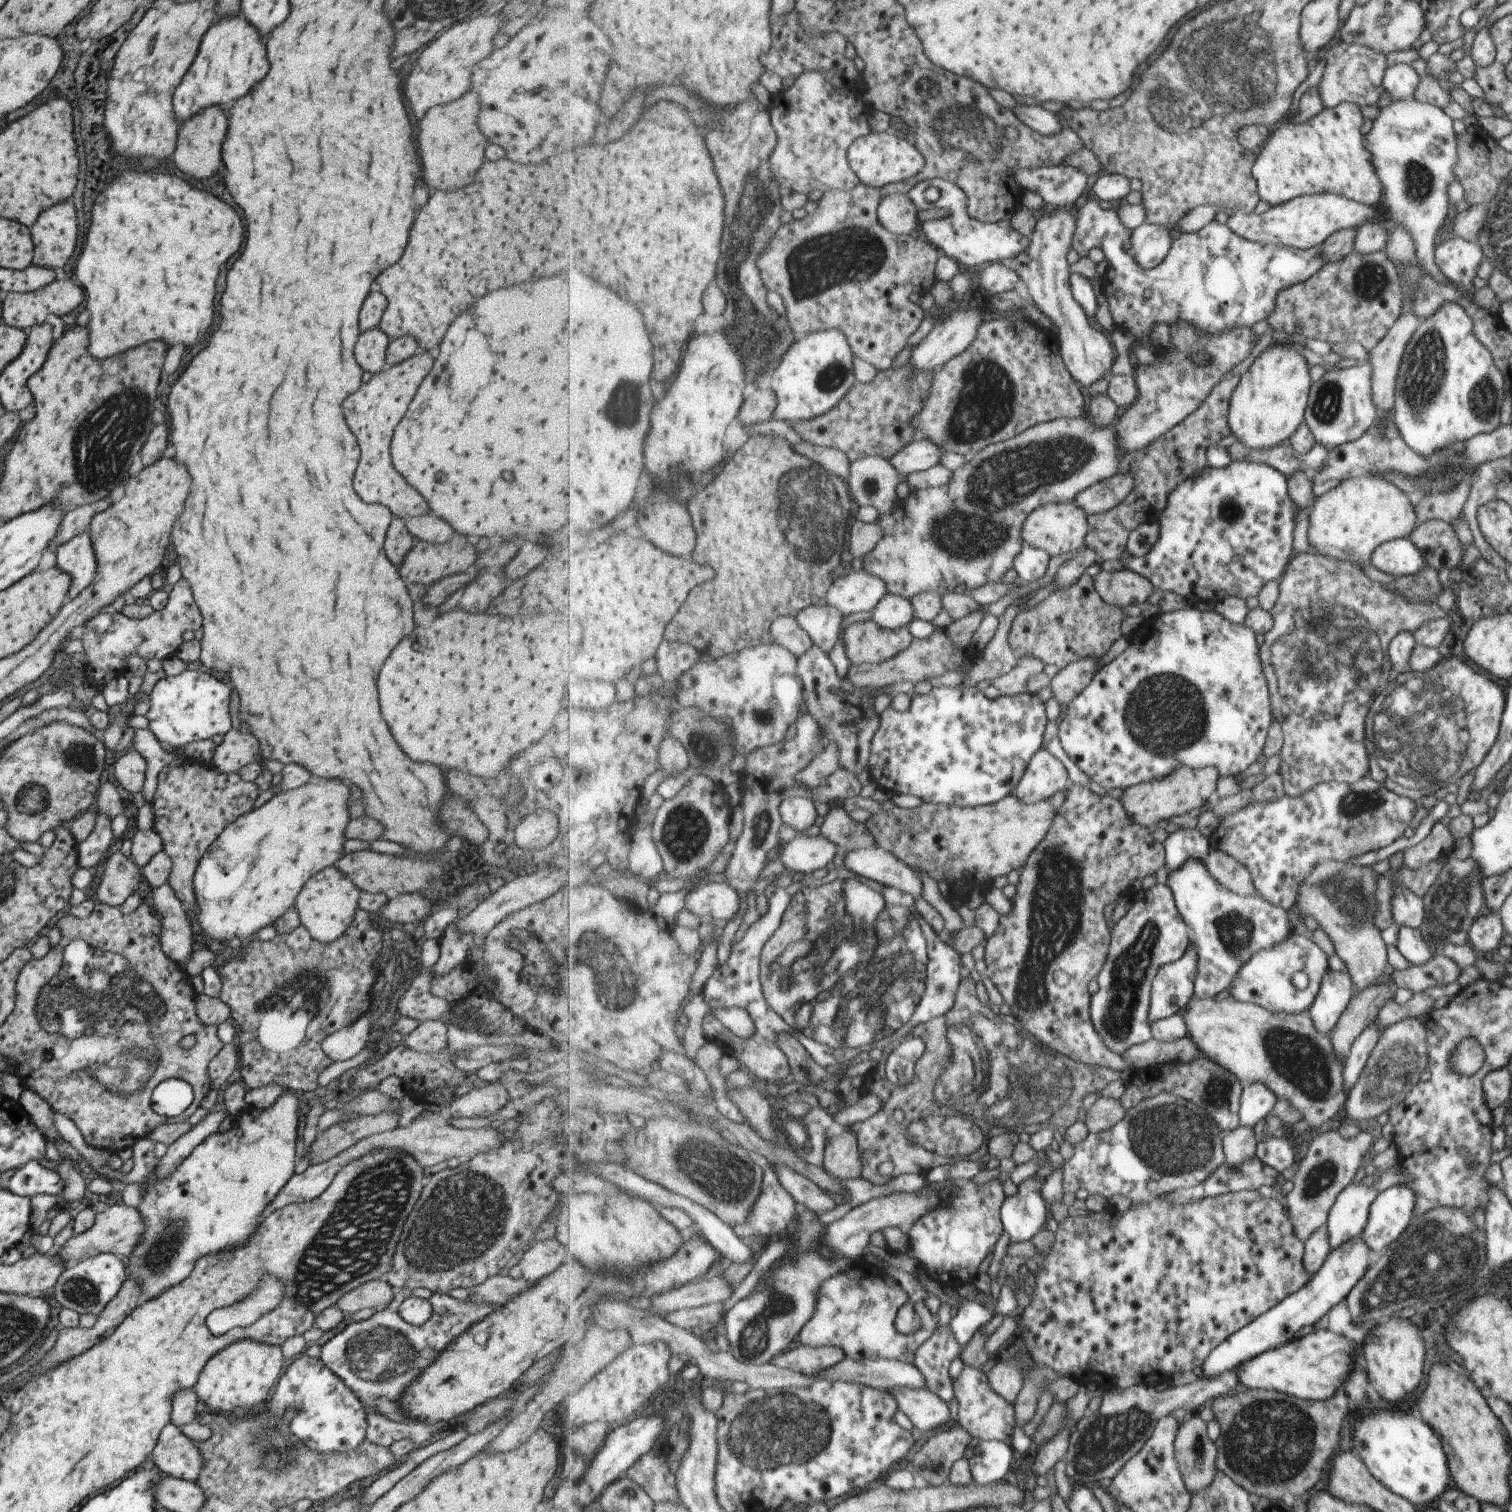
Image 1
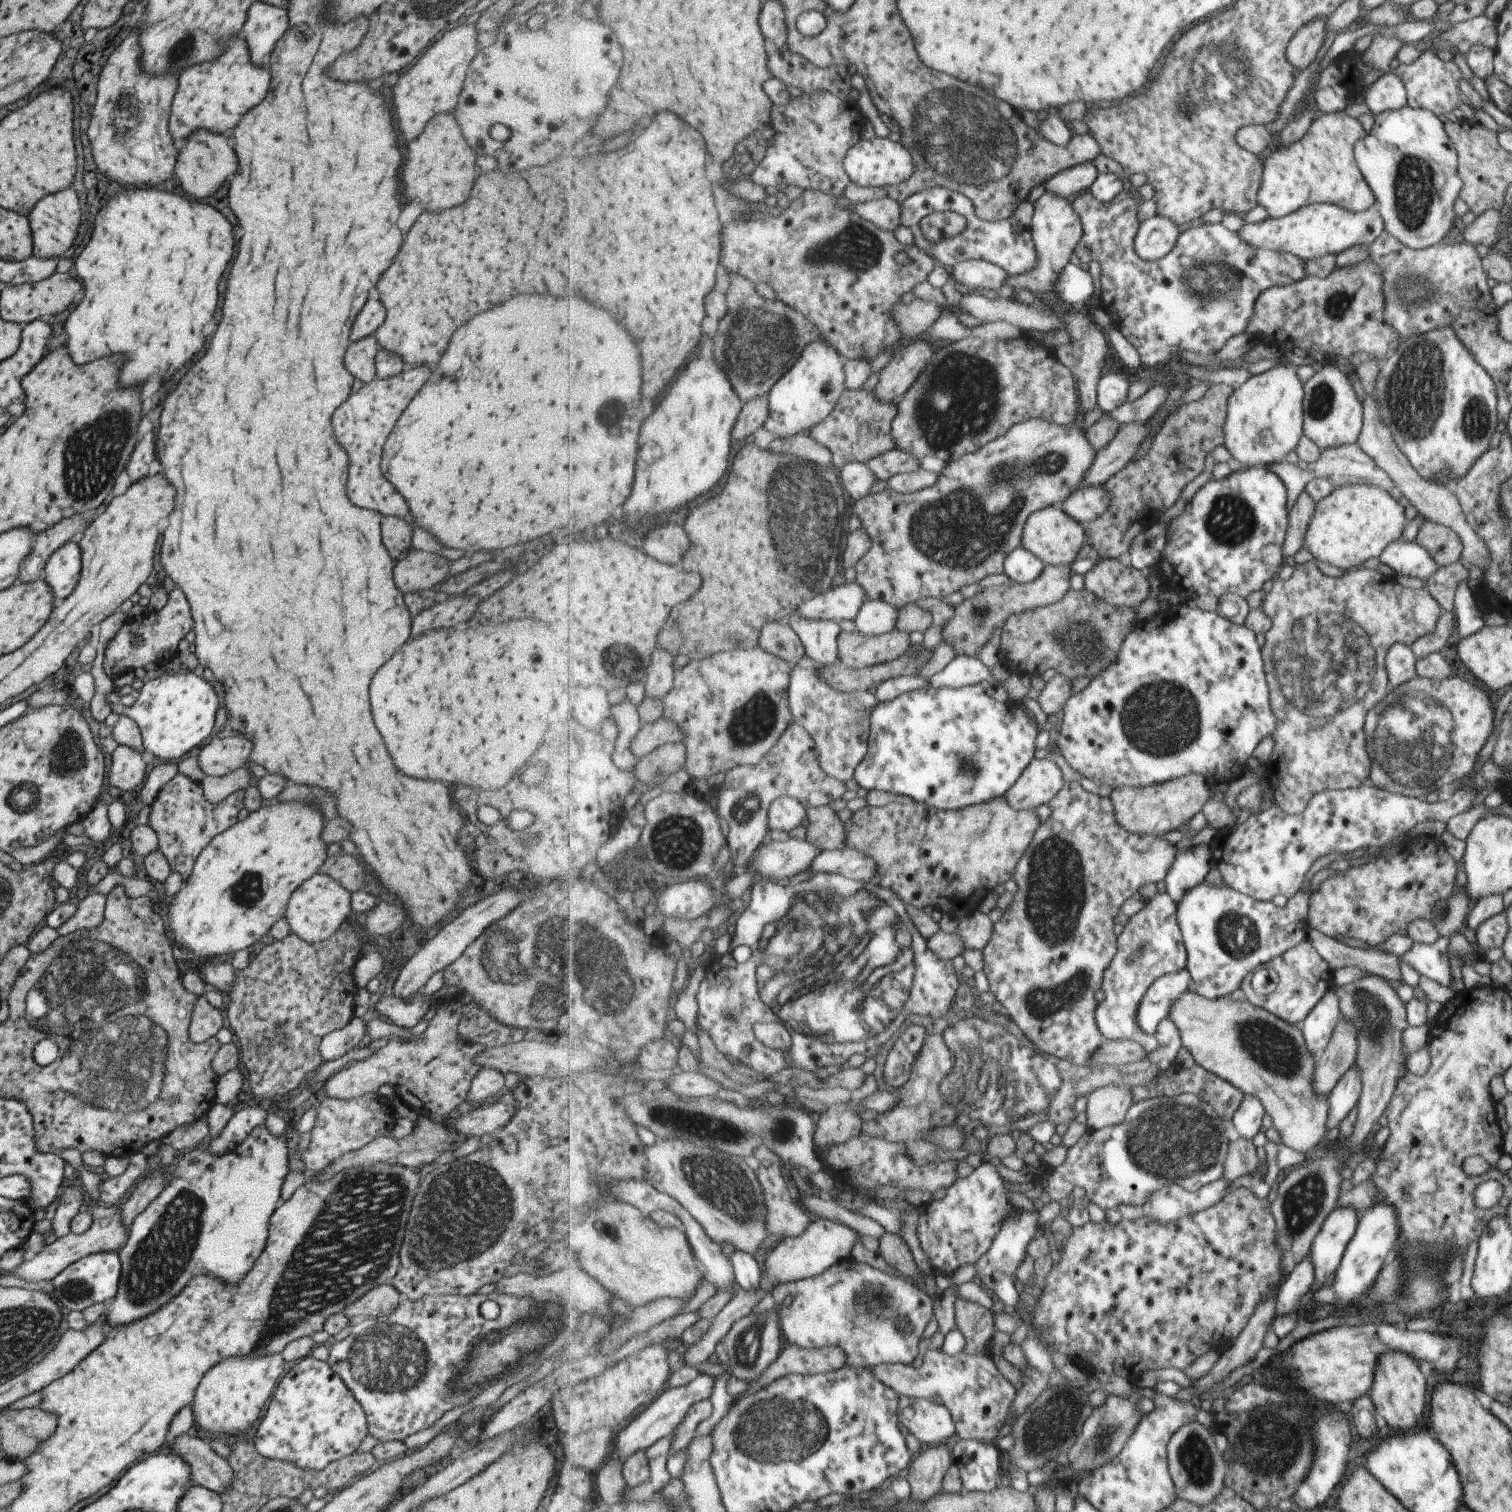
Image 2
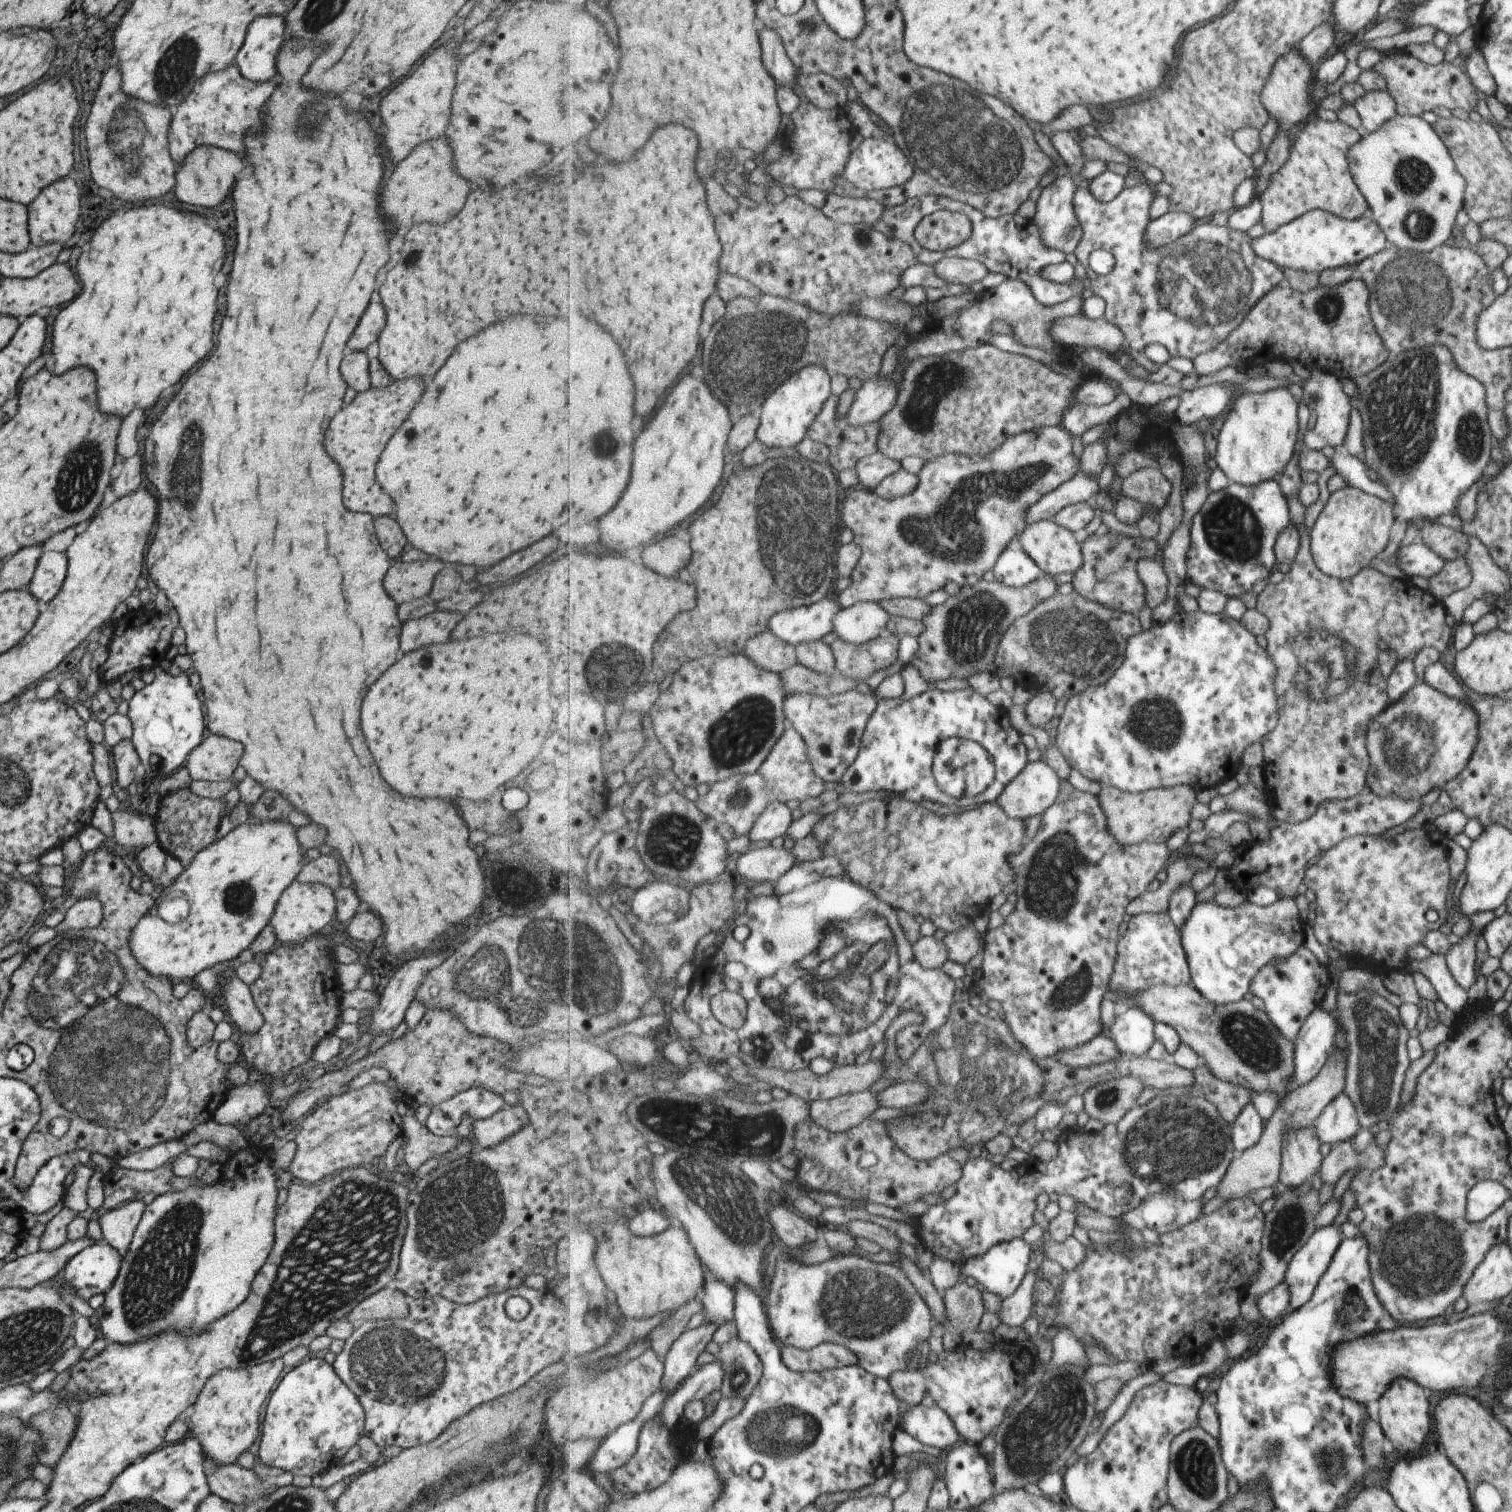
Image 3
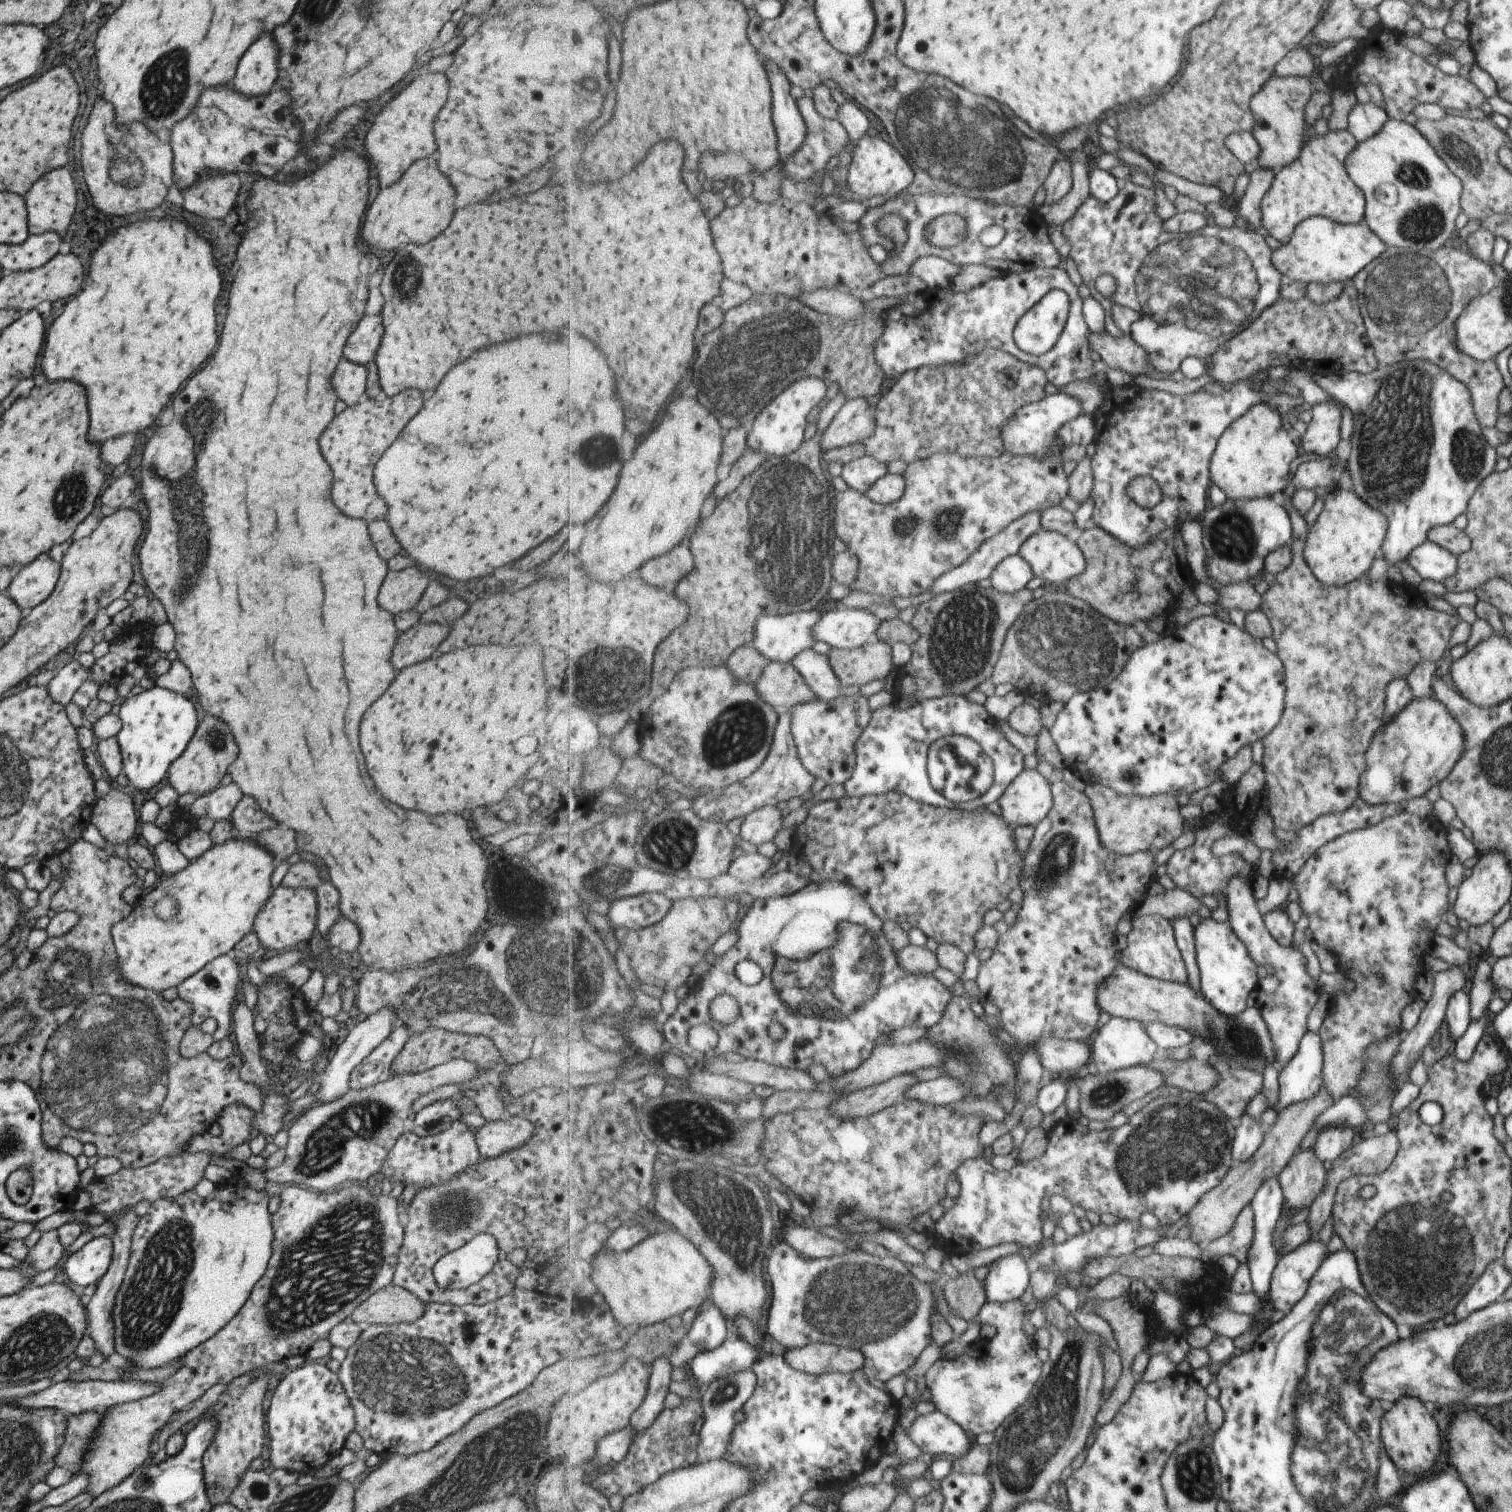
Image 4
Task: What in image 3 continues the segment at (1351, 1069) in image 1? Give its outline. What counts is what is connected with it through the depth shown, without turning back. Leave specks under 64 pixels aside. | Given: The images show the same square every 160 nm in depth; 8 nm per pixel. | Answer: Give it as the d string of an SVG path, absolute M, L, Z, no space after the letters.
M1343 1093L1337 1094L1323 1108L1313 1126L1317 1140L1329 1146L1354 1138L1360 1128L1353 1104Z

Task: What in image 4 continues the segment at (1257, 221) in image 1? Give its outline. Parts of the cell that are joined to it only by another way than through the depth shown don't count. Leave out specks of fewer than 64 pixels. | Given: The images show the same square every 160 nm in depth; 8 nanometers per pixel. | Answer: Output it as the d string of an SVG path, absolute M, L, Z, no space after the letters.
M1325 216L1305 219L1296 229L1287 244L1281 244L1272 251L1271 262L1280 275L1297 282L1347 285L1353 276L1373 262L1373 258L1385 249L1385 244L1361 220L1359 224L1337 224Z

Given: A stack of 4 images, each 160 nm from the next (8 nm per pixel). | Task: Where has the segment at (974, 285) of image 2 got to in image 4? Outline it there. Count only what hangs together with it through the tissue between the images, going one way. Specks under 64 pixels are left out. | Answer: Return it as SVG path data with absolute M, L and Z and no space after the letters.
M935 255L921 257L912 266L912 273L923 279L930 288L950 288L955 276L961 274L961 265Z

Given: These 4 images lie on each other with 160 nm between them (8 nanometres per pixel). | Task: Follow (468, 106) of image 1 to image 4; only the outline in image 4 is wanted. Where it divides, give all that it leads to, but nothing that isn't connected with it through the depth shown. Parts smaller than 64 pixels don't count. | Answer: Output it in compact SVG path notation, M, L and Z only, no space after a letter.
M438 153L417 159L389 188L379 190L377 198L367 208L367 218L361 228L361 236L377 250L393 250L403 244L425 244L441 234L453 216L454 186L438 171Z

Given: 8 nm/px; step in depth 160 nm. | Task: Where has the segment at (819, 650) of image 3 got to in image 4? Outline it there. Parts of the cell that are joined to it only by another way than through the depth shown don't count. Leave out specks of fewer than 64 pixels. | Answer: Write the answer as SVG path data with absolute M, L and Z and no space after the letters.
M807 649L796 656L792 663L811 686L817 701L831 702L843 694L842 682L831 668L829 654L823 655Z

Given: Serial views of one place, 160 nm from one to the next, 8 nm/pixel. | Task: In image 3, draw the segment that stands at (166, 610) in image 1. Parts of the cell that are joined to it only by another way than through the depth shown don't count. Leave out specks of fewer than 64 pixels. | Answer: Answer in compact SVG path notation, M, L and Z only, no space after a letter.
M169 608L165 614L148 613L143 609L128 610L121 618L111 623L113 637L107 647L107 660L101 664L98 673L100 681L111 683L131 670L150 670L165 659L165 653L170 646L171 634L177 626L177 614Z

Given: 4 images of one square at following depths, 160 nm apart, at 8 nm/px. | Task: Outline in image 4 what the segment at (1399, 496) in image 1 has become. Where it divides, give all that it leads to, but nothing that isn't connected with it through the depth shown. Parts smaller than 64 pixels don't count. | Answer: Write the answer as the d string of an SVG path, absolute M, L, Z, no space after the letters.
M1335 488L1325 495L1323 508L1305 536L1304 562L1316 580L1324 586L1341 587L1360 579L1381 548L1388 520L1377 509L1357 497L1351 490Z

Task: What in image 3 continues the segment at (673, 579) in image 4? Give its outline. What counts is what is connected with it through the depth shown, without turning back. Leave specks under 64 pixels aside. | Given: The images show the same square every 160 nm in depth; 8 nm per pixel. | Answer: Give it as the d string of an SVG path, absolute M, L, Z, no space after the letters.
M667 536L665 540L657 540L651 544L645 554L645 564L659 574L673 576L677 570L691 562L691 544L677 536Z

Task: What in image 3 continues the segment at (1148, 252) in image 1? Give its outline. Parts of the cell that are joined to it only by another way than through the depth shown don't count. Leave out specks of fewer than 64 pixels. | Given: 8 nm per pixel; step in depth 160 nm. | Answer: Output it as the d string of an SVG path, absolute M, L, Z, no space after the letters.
M1170 211L1149 224L1145 240L1151 248L1163 247L1189 234L1197 224L1196 217L1192 213Z

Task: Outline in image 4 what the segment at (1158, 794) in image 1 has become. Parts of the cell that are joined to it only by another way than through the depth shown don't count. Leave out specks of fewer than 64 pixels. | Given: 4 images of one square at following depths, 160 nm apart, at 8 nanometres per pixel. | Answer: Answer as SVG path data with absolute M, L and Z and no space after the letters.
M1101 784L1086 786L1084 793L1092 801L1100 830L1101 844L1117 855L1135 855L1159 851L1172 846L1186 832L1186 820L1181 816L1181 806L1176 794L1159 796L1125 796Z

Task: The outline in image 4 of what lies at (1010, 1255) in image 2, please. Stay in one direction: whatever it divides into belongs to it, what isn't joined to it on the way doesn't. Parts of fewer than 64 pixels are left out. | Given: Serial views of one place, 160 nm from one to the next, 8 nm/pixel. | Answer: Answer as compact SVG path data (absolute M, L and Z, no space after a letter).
M1021 1254L999 1258L990 1264L985 1278L985 1301L1013 1302L1029 1288L1029 1266Z

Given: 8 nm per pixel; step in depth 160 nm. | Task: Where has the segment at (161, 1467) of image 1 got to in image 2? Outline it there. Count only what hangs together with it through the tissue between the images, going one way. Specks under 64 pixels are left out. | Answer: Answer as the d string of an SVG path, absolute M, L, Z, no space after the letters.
M187 1432L176 1436L167 1446L190 1470L193 1484L208 1488L217 1494L233 1487L233 1473L228 1462L218 1456L197 1432Z

